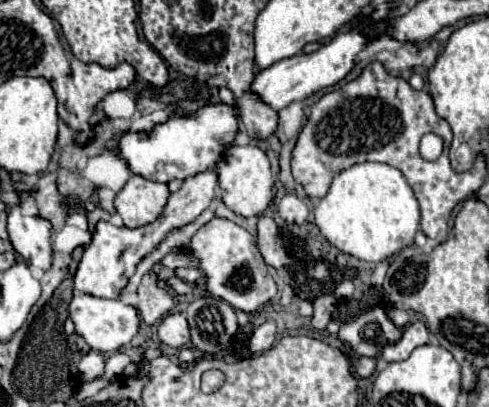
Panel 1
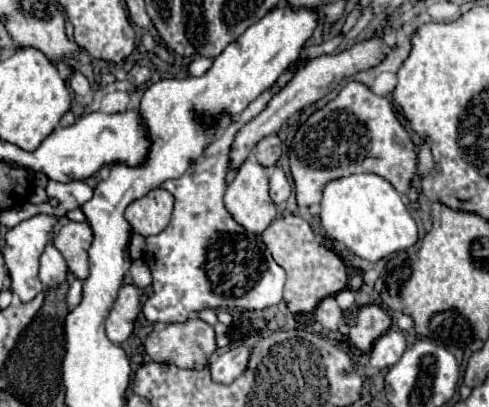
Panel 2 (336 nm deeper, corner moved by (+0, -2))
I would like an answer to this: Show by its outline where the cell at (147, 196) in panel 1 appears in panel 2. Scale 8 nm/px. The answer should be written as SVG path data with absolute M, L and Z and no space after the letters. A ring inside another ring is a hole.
M155 188L127 206L125 220L131 224L135 234L151 236L165 230L171 212L173 212L173 196L167 190Z

